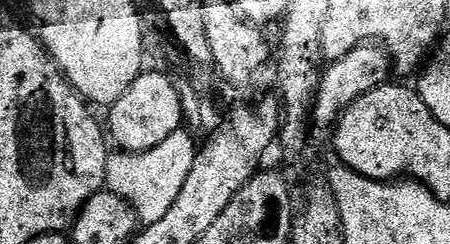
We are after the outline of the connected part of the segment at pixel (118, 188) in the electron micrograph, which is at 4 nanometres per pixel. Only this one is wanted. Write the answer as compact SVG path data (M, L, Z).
M181 128L174 131L169 138L162 140L162 144L141 154L116 152L108 159L104 177L107 189L133 206L141 227L158 224L158 220L162 220L162 216L166 216L166 212L174 208L174 200L178 200L182 184L186 184L186 176L190 176L198 146L186 130Z

